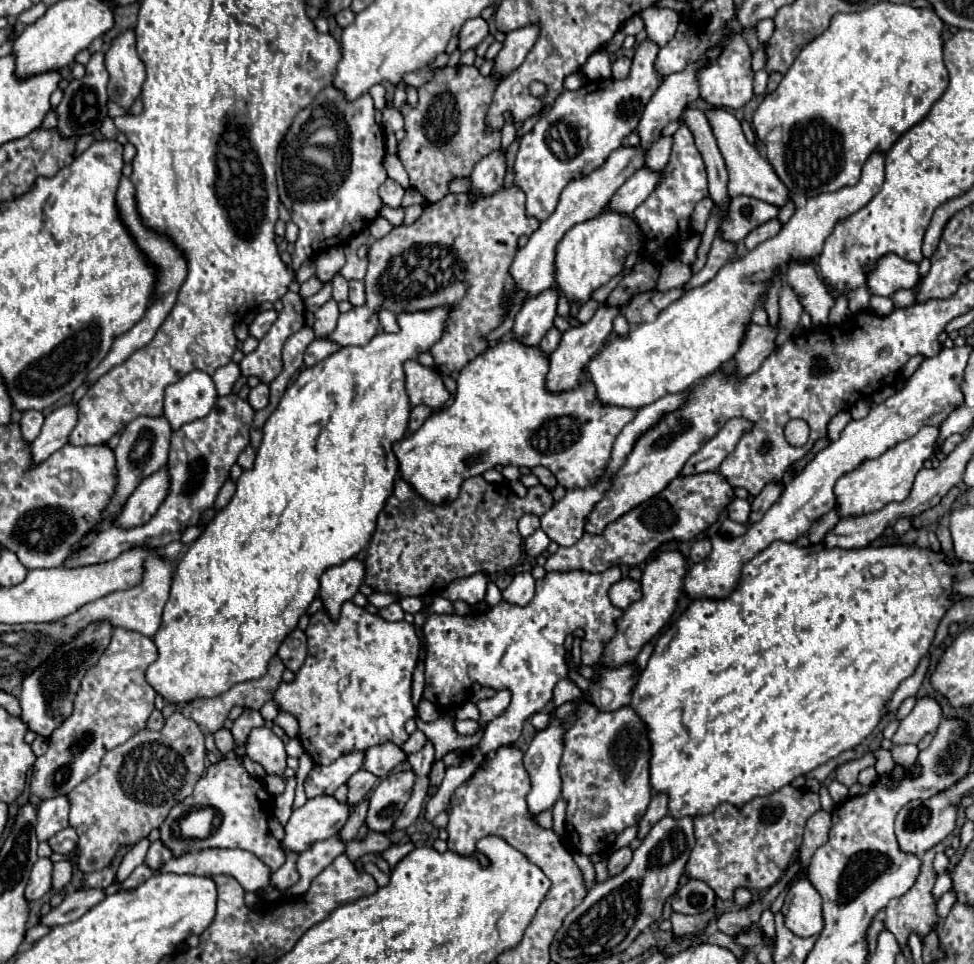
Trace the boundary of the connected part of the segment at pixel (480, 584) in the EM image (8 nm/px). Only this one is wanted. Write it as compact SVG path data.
M473 574L473 578L459 578L457 582L451 582L447 590L441 594L449 600L465 600L469 606L479 604L485 598L489 578L485 574Z

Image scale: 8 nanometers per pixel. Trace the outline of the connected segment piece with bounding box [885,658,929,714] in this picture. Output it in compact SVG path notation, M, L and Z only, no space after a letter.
M923 658L923 662L919 664L919 668L915 670L915 674L911 676L911 678L907 678L897 690L895 690L895 694L891 696L891 700L887 702L887 714L891 714L891 712L895 712L899 706L901 706L901 702L905 700L905 698L909 698L909 696L915 696L917 694L917 690L919 690L919 686L921 686L921 682L923 682L923 678L925 678L925 672L927 672L927 666L929 666L929 658Z

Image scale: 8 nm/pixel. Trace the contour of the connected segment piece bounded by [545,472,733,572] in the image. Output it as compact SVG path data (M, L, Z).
M703 472L693 476L675 478L663 492L635 506L615 522L607 524L603 534L583 534L583 538L569 548L559 548L553 556L547 558L547 572L603 572L611 566L637 566L645 562L651 552L655 552L661 544L671 540L691 540L697 534L705 532L711 524L717 522L723 508L731 502L733 488L719 472Z

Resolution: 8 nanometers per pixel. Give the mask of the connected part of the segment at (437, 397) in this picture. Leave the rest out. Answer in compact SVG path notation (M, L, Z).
M411 360L405 362L405 374L407 374L407 394L411 406L427 404L431 408L439 408L449 400L449 392L443 386L439 372Z

